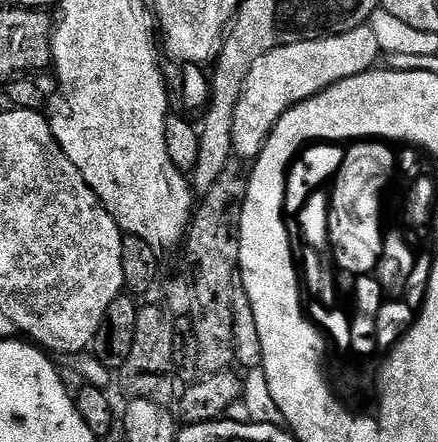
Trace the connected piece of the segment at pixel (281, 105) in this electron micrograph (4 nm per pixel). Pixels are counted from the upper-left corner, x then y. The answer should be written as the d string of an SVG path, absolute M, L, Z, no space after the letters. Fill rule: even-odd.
M364 26L346 35L318 39L316 43L281 47L278 51L267 53L267 57L255 61L251 73L247 73L243 93L235 105L234 156L241 161L256 160L277 122L288 111L315 98L329 87L336 87L338 83L374 70L378 66L377 55L381 54L381 46L379 41L375 41L375 33L368 26Z

